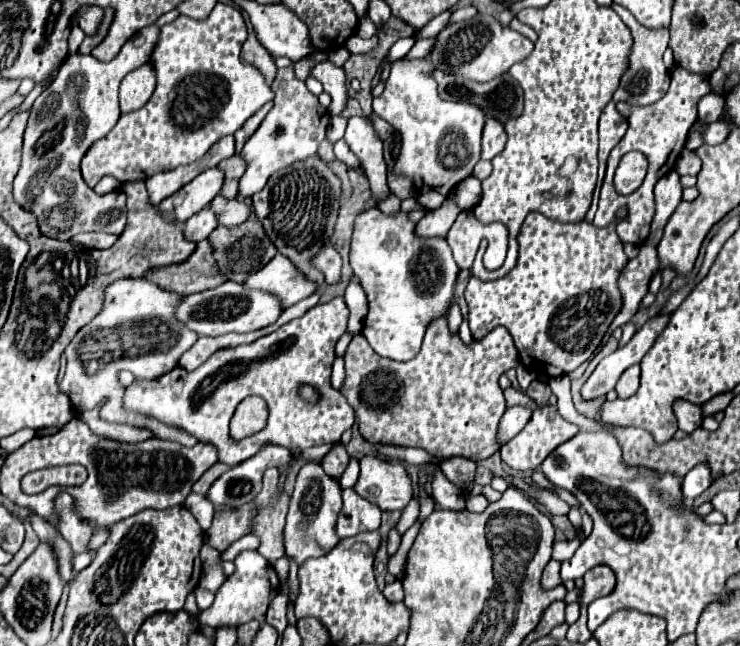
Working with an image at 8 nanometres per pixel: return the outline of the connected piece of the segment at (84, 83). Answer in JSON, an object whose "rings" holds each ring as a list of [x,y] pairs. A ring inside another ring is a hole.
{"rings":[[[146,26],[140,32],[136,32],[118,56],[110,62],[100,62],[90,54],[74,52],[70,54],[60,66],[60,72],[56,80],[50,84],[48,90],[44,90],[32,104],[30,108],[30,118],[28,126],[24,132],[24,144],[22,144],[22,166],[14,178],[14,188],[12,196],[14,202],[28,212],[32,212],[38,220],[38,228],[44,236],[50,236],[54,240],[70,240],[74,234],[80,232],[108,232],[108,234],[120,234],[126,224],[126,194],[122,190],[110,192],[106,196],[98,196],[92,188],[86,186],[86,182],[80,176],[80,158],[88,150],[92,142],[98,138],[106,136],[114,124],[120,118],[120,108],[118,108],[118,86],[122,78],[132,72],[134,68],[142,66],[148,62],[150,52],[158,40],[158,26]]]}

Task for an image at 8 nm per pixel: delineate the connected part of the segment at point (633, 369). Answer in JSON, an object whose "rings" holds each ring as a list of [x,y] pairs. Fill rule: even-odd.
{"rings":[[[634,364],[620,376],[620,380],[616,384],[618,398],[630,398],[632,394],[636,394],[638,384],[640,384],[640,366]]]}

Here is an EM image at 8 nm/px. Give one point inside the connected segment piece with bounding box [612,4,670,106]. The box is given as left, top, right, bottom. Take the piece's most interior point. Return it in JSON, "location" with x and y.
{"location":[647,79]}

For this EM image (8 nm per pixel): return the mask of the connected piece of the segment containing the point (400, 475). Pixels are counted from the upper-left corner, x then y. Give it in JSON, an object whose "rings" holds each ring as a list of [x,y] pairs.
{"rings":[[[378,456],[360,460],[360,476],[354,490],[380,506],[380,510],[402,510],[414,494],[406,470],[398,462],[386,462]]]}

